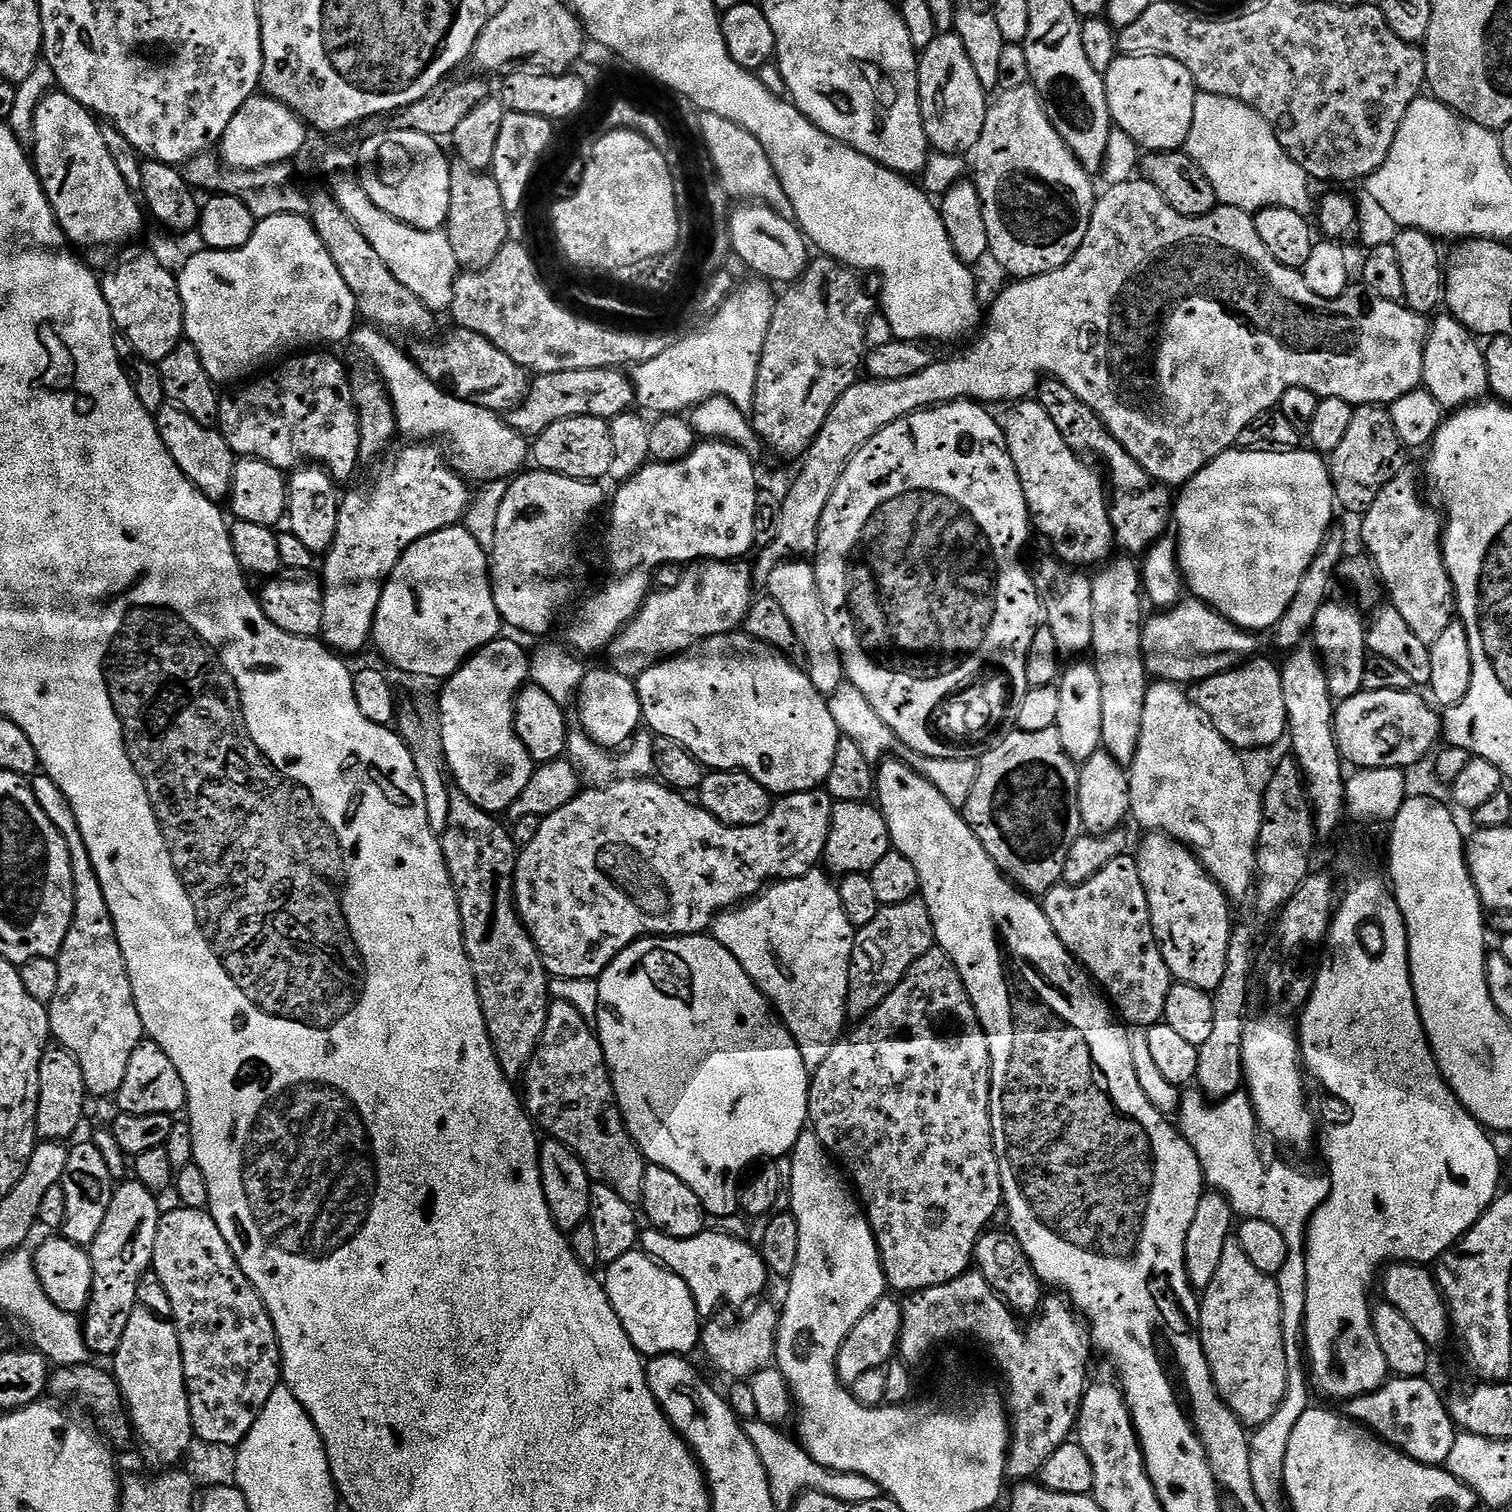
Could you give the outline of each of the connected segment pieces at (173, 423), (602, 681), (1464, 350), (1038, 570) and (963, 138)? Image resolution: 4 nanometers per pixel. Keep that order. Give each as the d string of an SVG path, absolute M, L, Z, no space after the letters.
M165 402L155 413L155 418L162 442L166 450L170 450L174 462L178 462L178 470L182 470L182 474L186 474L196 489L206 494L206 498L217 502L227 501L232 495L232 479L238 457L230 450L223 434L215 427L190 418L190 414L171 402Z
M611 666L603 667L589 667L584 673L578 697L579 727L600 747L620 750L635 737L641 727L640 699L636 693L636 682L633 677L618 674Z
M1450 314L1431 321L1422 358L1422 384L1445 410L1459 410L1483 401L1489 395L1486 358L1481 341Z
M1059 558L1040 560L1034 564L1034 583L1037 593L1048 592L1048 620L1046 626L1054 630L1061 657L1080 658L1091 649L1094 642L1094 594L1092 576L1077 570Z
M955 31L946 32L934 38L930 46L926 46L918 56L918 82L920 83L920 109L922 110L922 122L926 130L926 138L929 145L937 152L944 152L947 156L964 156L971 153L976 147L978 138L982 138L982 126L986 126L986 114L990 103L989 93L984 91L982 82L978 82L978 73L974 71L974 65L970 63L970 54L966 54L966 46L962 38L956 35Z

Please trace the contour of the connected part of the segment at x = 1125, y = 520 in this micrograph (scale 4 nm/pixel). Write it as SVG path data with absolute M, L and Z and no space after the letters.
M1059 382L1041 383L1038 388L1038 402L1044 407L1046 414L1050 414L1050 422L1058 426L1058 434L1066 438L1070 448L1081 454L1093 452L1108 463L1108 513L1116 535L1116 544L1121 553L1133 558L1143 557L1156 541L1165 539L1167 532L1164 531L1167 528L1169 531L1170 521L1174 516L1174 496L1173 493L1172 496L1168 493L1171 492L1169 485L1160 484L1142 466L1138 466L1138 462L1134 462L1128 451L1108 433L1108 427L1102 422L1102 418L1090 406L1086 406L1086 402L1078 399L1074 390Z

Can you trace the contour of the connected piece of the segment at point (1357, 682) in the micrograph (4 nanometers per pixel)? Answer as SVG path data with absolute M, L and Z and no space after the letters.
M1329 598L1324 601L1322 610L1318 610L1318 618L1314 618L1310 636L1324 666L1326 683L1332 699L1339 702L1364 691L1362 673L1366 670L1366 662L1370 653L1366 635L1366 620L1365 617L1360 617L1361 609L1355 603L1347 604L1344 600L1336 599Z

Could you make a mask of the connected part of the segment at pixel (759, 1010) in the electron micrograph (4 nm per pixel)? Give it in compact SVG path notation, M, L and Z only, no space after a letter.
M710 934L645 936L642 940L635 940L629 948L613 958L610 966L606 966L606 970L596 980L596 984L598 1004L594 1031L600 1037L604 1060L612 1074L616 1101L633 1142L638 1145L648 1164L656 1164L670 1170L670 1174L678 1174L678 1178L682 1178L682 1182L686 1182L686 1186L690 1186L694 1194L698 1194L698 1202L702 1202L707 1215L737 1215L738 1185L741 1183L740 1175L743 1174L744 1167L755 1160L776 1158L772 1156L787 1157L808 1124L810 1069L802 1062L802 1054L798 1054L798 1046L788 1033L784 1021L776 1015L771 1000L764 997L762 990L758 990L746 970L742 970L738 958L734 958L734 954L730 954L730 950L726 950L726 946L719 944Z

